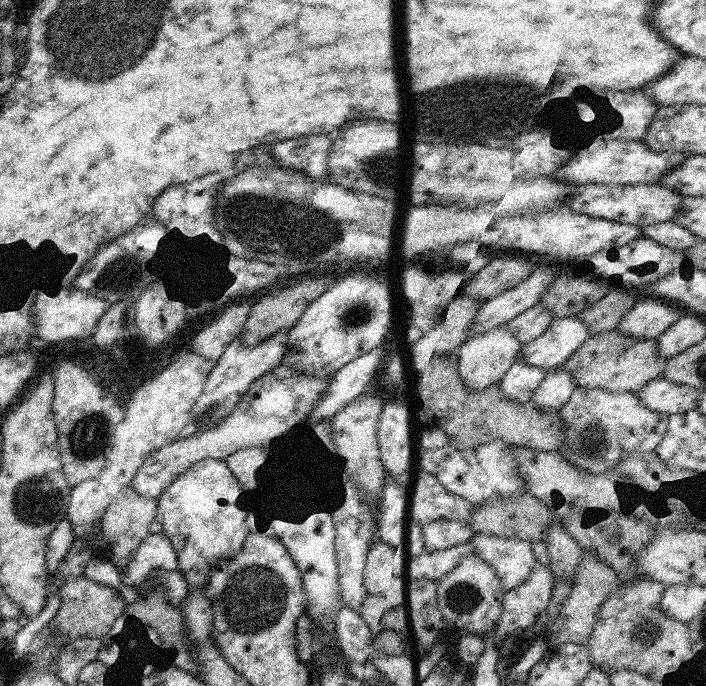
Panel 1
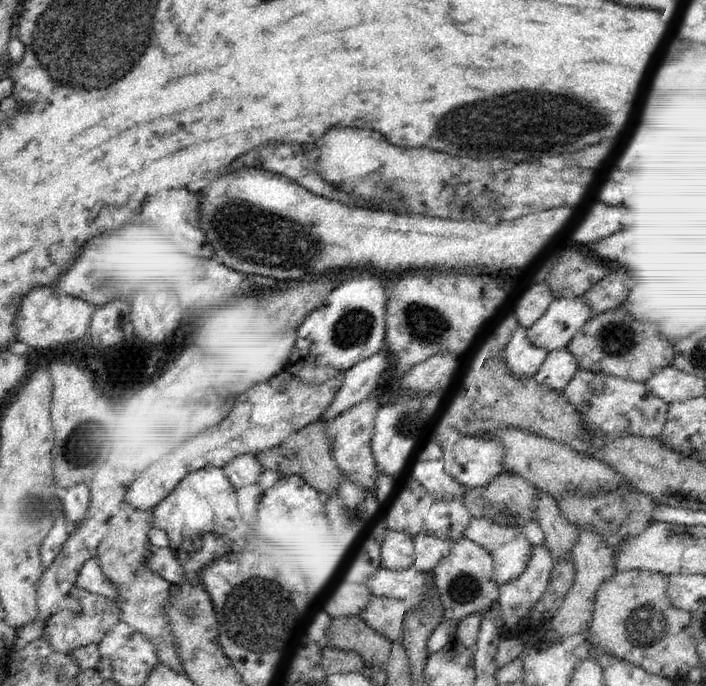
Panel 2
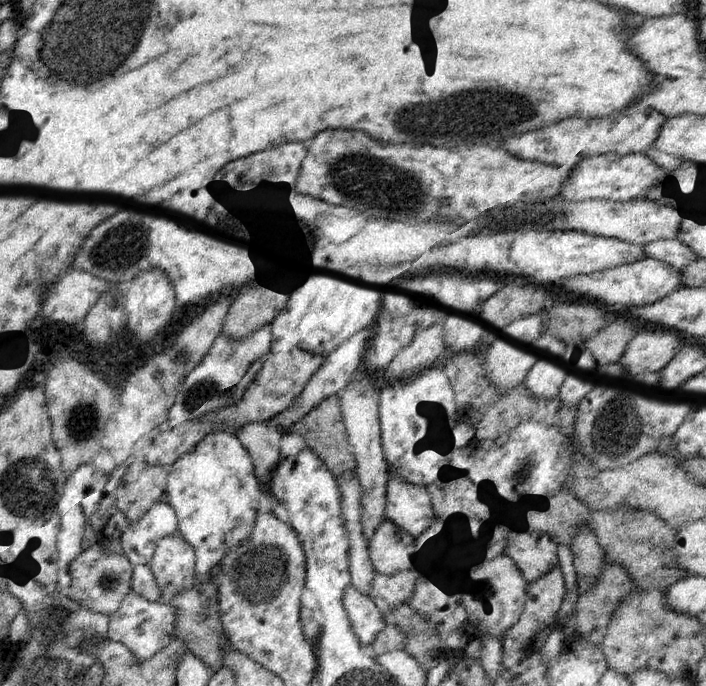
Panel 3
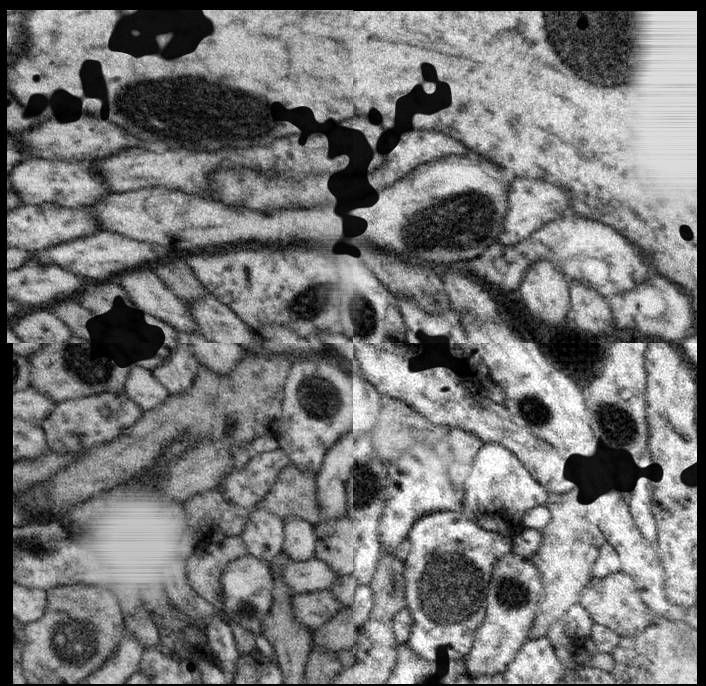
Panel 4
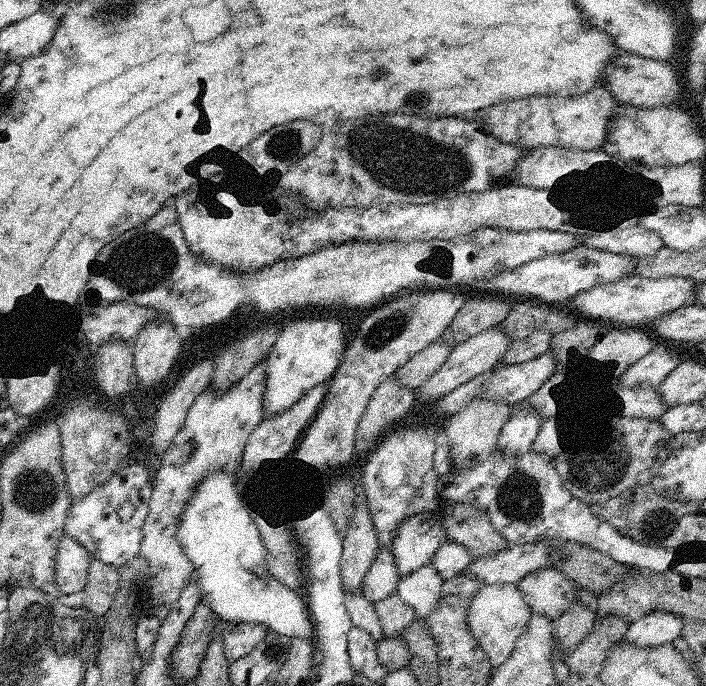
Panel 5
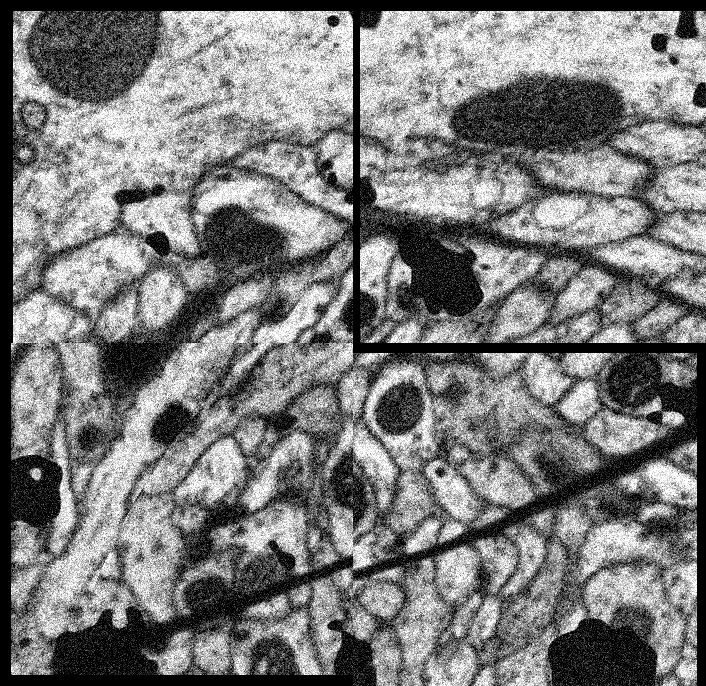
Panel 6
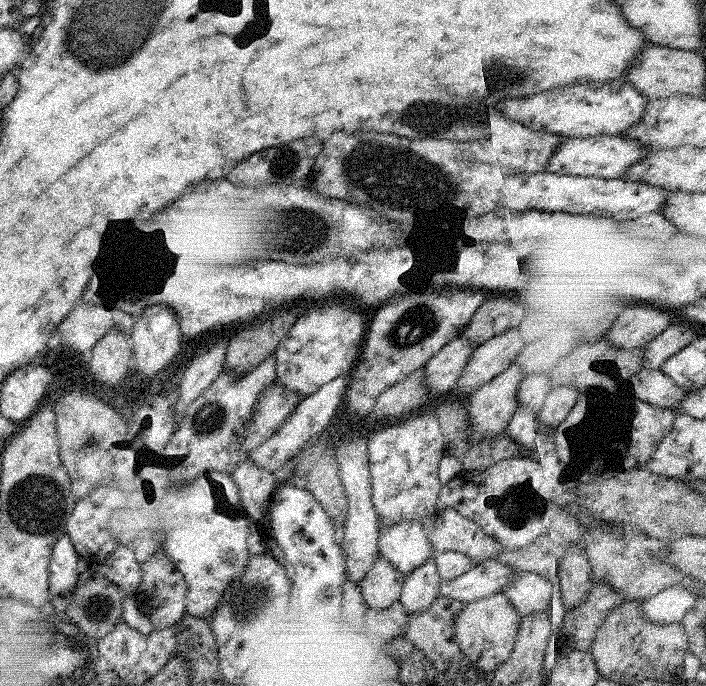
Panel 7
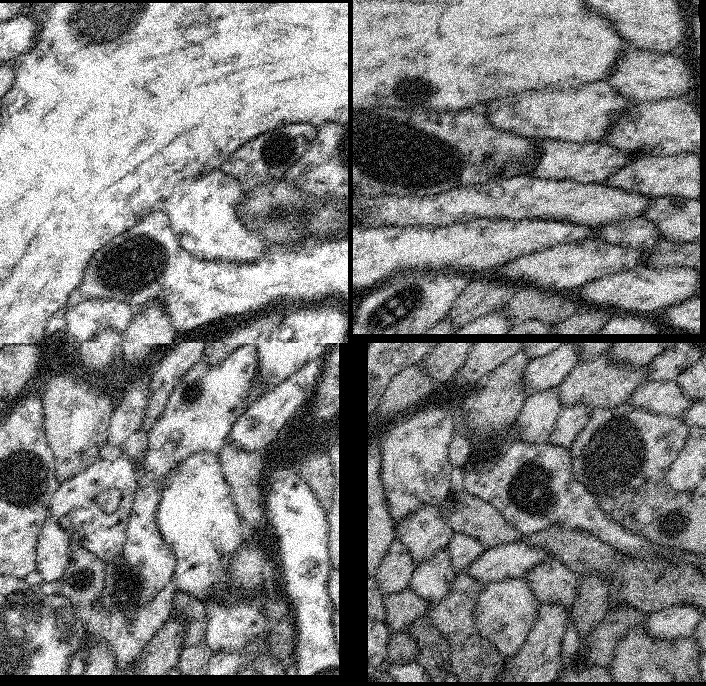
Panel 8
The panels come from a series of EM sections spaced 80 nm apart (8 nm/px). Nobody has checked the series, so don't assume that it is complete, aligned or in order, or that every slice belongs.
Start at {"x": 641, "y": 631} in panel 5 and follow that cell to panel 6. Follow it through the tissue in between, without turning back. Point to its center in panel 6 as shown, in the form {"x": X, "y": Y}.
{"x": 685, "y": 584}

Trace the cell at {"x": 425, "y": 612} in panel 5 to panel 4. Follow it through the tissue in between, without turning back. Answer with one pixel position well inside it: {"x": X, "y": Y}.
{"x": 299, "y": 538}

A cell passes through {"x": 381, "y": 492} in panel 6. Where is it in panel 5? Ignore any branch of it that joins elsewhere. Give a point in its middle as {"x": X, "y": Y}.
{"x": 422, "y": 536}

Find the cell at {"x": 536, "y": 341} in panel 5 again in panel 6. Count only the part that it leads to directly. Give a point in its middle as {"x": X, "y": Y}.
{"x": 572, "y": 336}

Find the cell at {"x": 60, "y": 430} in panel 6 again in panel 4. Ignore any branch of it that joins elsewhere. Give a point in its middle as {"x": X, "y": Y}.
{"x": 639, "y": 502}

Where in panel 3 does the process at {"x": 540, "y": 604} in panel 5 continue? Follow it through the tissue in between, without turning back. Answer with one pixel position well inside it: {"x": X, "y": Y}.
{"x": 536, "y": 554}

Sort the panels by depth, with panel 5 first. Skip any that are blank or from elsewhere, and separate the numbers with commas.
5, 8, 7, 3, 1, 2, 4, 6

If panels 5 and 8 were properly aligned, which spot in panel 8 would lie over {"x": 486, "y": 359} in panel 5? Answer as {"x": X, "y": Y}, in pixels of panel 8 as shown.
{"x": 500, "y": 355}

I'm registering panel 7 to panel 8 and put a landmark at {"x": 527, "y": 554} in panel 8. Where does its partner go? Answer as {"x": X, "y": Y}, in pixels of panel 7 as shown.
{"x": 514, "y": 573}

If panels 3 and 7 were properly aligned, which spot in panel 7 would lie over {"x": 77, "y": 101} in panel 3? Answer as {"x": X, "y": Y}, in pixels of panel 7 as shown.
{"x": 92, "y": 92}

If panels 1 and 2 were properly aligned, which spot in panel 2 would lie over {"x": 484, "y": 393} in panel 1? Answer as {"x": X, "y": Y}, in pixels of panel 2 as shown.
{"x": 486, "y": 378}

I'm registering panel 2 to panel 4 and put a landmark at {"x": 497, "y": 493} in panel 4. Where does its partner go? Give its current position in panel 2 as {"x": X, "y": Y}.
{"x": 203, "y": 515}

